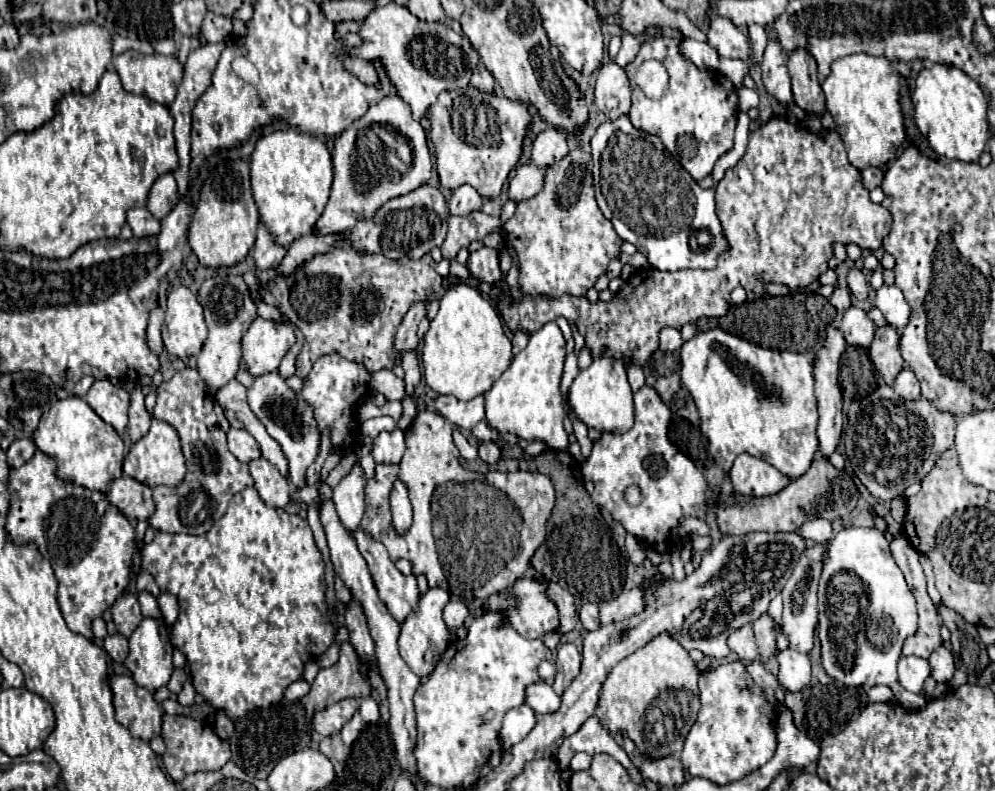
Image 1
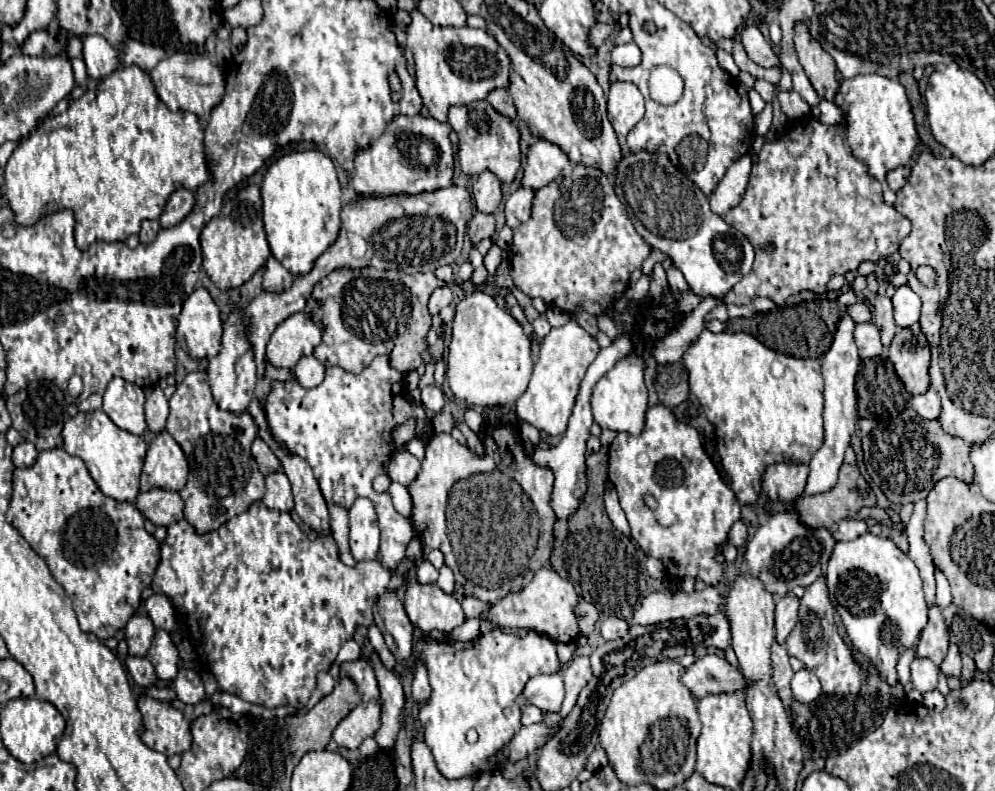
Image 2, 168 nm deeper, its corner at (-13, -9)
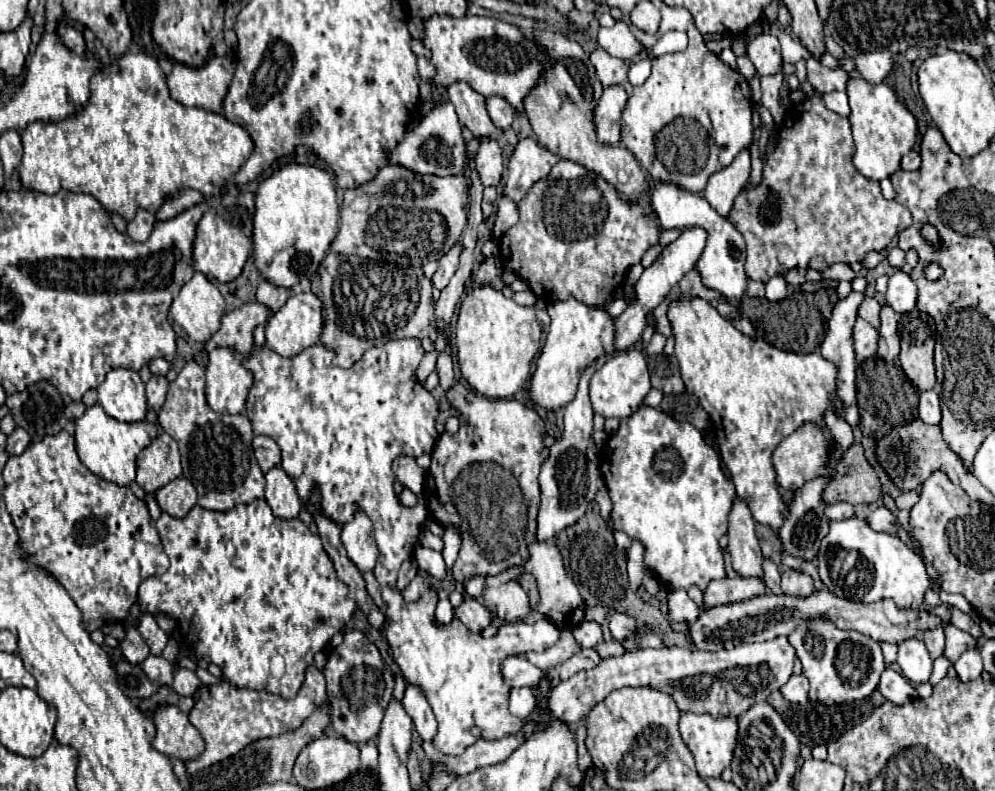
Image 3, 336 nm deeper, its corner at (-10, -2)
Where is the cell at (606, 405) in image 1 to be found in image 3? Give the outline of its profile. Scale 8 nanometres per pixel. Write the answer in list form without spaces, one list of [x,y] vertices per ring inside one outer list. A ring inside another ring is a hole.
[[[627,349],[627,351],[615,353],[599,371],[595,371],[589,383],[589,397],[595,413],[603,415],[605,419],[607,417],[625,419],[625,417],[631,417],[641,407],[649,389],[651,389],[651,383],[649,383],[649,371],[647,371],[643,353],[637,349]]]

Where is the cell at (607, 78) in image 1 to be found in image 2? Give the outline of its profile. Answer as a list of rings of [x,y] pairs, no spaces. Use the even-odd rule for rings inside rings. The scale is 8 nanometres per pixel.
[[[614,82],[608,92],[608,120],[616,134],[626,136],[644,116],[644,98],[630,82]]]

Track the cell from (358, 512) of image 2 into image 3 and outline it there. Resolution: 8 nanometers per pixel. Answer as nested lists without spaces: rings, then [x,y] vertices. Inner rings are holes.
[[[357,509],[353,515],[353,521],[343,525],[341,541],[343,541],[343,547],[347,549],[349,559],[357,565],[361,573],[371,571],[375,567],[377,545],[373,535],[373,523],[365,511]]]

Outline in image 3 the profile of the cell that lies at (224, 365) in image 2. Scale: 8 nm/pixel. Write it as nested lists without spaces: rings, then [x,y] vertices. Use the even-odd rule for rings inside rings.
[[[215,347],[207,363],[207,403],[217,413],[241,413],[253,375],[243,367],[233,347]]]

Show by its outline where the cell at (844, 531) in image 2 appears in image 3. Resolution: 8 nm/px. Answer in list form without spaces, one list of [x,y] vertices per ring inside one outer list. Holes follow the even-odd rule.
[[[879,507],[875,511],[869,511],[863,519],[875,531],[885,531],[885,533],[893,533],[895,531],[895,517],[885,507]]]

